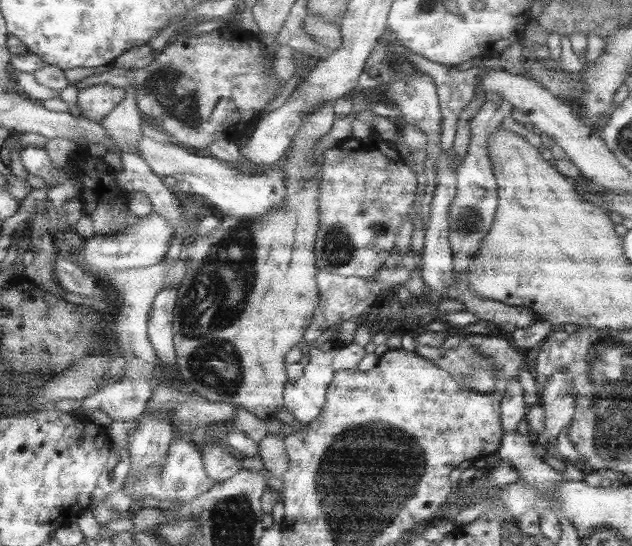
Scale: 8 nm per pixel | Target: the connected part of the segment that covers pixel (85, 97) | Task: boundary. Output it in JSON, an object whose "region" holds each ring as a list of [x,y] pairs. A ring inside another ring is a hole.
{"region":[[[101,83],[79,91],[78,107],[82,116],[102,123],[126,98],[126,88]]]}

